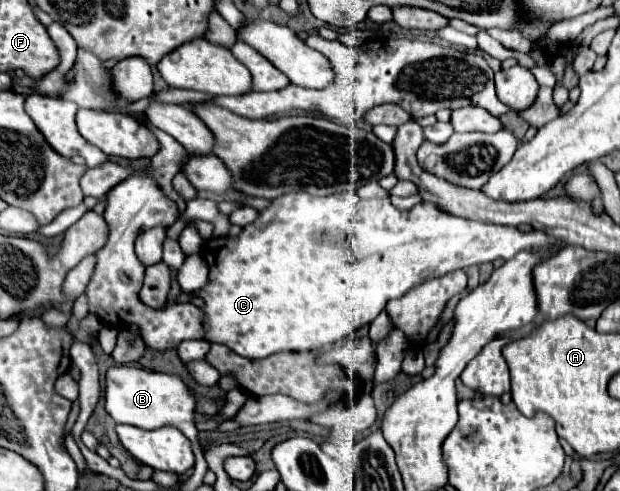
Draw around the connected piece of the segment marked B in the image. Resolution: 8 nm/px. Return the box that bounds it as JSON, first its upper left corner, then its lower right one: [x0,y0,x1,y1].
[106,365,198,443]

